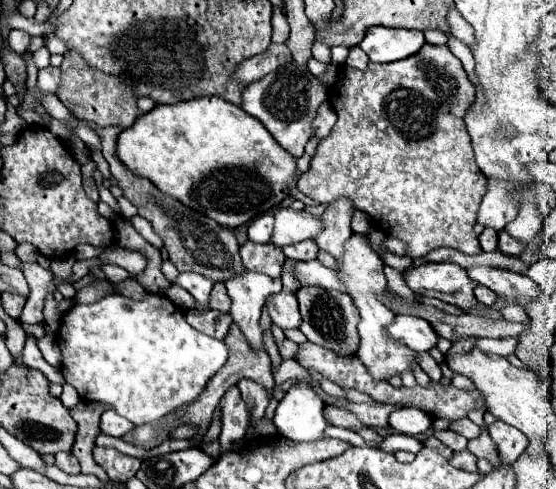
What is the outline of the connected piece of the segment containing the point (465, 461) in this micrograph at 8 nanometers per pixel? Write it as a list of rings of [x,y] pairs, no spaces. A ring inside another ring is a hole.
[[[455,452],[453,454],[453,458],[449,460],[451,462],[451,466],[455,466],[455,468],[459,468],[459,470],[467,470],[467,472],[477,472],[477,456],[473,456],[471,452],[463,452],[463,454],[459,454],[459,452]]]

